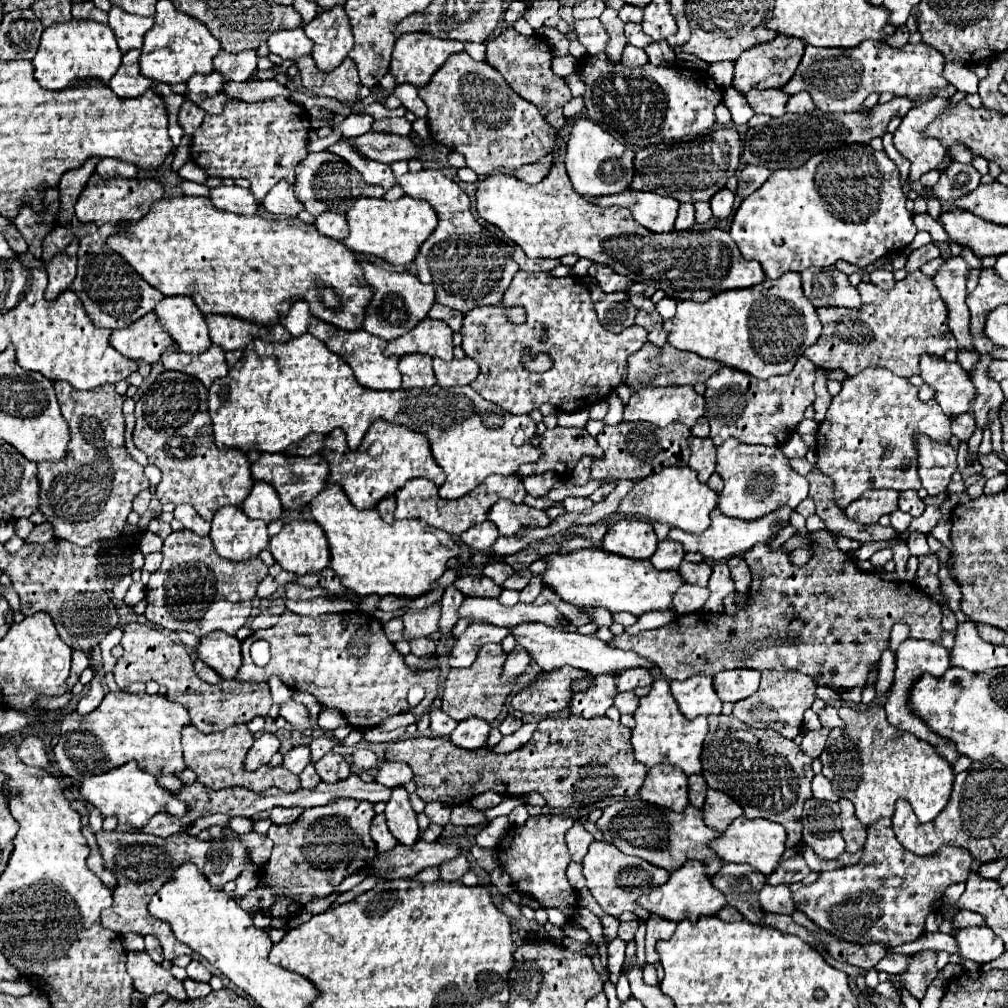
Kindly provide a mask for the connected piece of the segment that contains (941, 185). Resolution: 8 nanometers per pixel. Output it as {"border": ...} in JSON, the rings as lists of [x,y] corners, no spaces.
{"border":[[[953,162],[945,172],[941,172],[941,178],[933,186],[933,190],[939,196],[943,210],[949,210],[955,200],[975,190],[979,186],[979,180],[981,180],[981,174],[973,166]]]}

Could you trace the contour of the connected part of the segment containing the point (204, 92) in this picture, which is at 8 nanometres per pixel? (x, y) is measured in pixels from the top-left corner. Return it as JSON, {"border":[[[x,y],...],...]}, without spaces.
{"border":[[[211,72],[207,76],[195,74],[195,76],[191,76],[187,80],[187,90],[183,92],[183,96],[189,98],[193,104],[201,106],[203,100],[217,96],[223,86],[225,86],[225,80],[223,80],[223,76],[219,72]]]}

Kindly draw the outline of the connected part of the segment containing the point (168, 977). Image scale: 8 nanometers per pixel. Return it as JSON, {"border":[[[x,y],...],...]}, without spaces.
{"border":[[[129,952],[127,972],[133,978],[135,990],[139,990],[145,996],[151,996],[155,992],[165,992],[175,1000],[181,1000],[181,1002],[187,1000],[183,982],[179,982],[169,970],[165,970],[163,966],[147,958],[147,952]]]}

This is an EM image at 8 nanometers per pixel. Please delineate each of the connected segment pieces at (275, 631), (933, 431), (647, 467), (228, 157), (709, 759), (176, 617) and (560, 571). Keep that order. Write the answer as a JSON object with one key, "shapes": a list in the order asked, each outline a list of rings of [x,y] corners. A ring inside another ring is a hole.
{"shapes":[[[[283,612],[273,628],[255,630],[253,636],[243,640],[241,652],[243,666],[235,680],[265,682],[271,674],[277,674],[291,690],[313,694],[323,708],[343,712],[349,726],[359,730],[375,728],[383,724],[385,718],[401,712],[421,716],[431,710],[439,690],[439,670],[435,668],[425,674],[413,672],[387,640],[381,622],[363,612],[327,614],[317,618]],[[259,638],[271,644],[271,662],[265,668],[255,666],[249,656],[249,646]],[[415,684],[425,688],[425,698],[417,706],[409,706],[407,692]]],[[[867,368],[867,370],[863,370],[863,372],[857,374],[857,376],[845,378],[841,392],[839,392],[837,396],[833,396],[831,406],[829,406],[829,410],[827,410],[827,416],[825,416],[825,420],[819,424],[819,430],[817,430],[817,458],[819,458],[819,460],[817,460],[817,468],[819,468],[819,472],[823,472],[825,476],[829,476],[829,478],[833,480],[833,484],[835,484],[835,504],[839,504],[839,508],[847,508],[853,500],[861,498],[861,494],[863,494],[865,490],[869,490],[869,488],[893,488],[893,490],[899,490],[899,492],[903,492],[903,490],[919,490],[919,488],[921,488],[921,480],[919,480],[919,476],[917,476],[917,444],[915,444],[915,438],[917,438],[919,434],[923,434],[923,436],[929,436],[931,440],[935,440],[935,442],[939,442],[939,444],[949,444],[949,440],[951,440],[951,436],[953,436],[949,424],[951,424],[951,420],[943,414],[941,406],[939,406],[935,400],[921,402],[921,400],[917,398],[917,388],[911,386],[905,378],[891,374],[889,370],[883,370],[883,368]]],[[[619,422],[615,426],[605,426],[597,436],[603,448],[603,458],[595,460],[591,468],[591,480],[643,480],[669,466],[687,466],[689,462],[689,428],[681,422],[669,424],[667,428],[653,426],[649,422]]],[[[285,96],[263,102],[227,100],[219,116],[205,116],[199,130],[195,130],[191,138],[191,160],[209,176],[247,178],[255,200],[261,204],[279,180],[295,182],[295,168],[309,154],[309,130],[307,110]]],[[[709,716],[709,734],[703,744],[701,754],[703,764],[703,778],[709,788],[721,790],[727,796],[735,798],[739,806],[743,808],[743,816],[747,818],[767,818],[773,822],[779,822],[787,830],[787,848],[795,848],[803,842],[803,802],[813,796],[811,792],[811,780],[815,776],[811,764],[813,760],[795,744],[793,740],[783,738],[775,730],[755,730],[755,728],[741,728],[731,730],[721,722],[721,716]]],[[[187,528],[171,532],[165,538],[161,552],[161,568],[151,574],[145,592],[145,618],[149,622],[173,632],[185,630],[199,638],[215,630],[235,634],[245,626],[251,616],[251,600],[257,592],[257,584],[267,576],[267,566],[259,558],[251,558],[247,562],[219,558],[209,536],[197,536]]],[[[585,548],[573,550],[567,554],[549,554],[545,556],[547,568],[543,572],[543,584],[547,584],[555,594],[573,606],[593,606],[607,608],[609,612],[631,612],[641,616],[649,610],[665,610],[671,606],[675,590],[683,584],[681,576],[673,570],[659,572],[651,566],[649,560],[631,560],[617,554]]]]}

